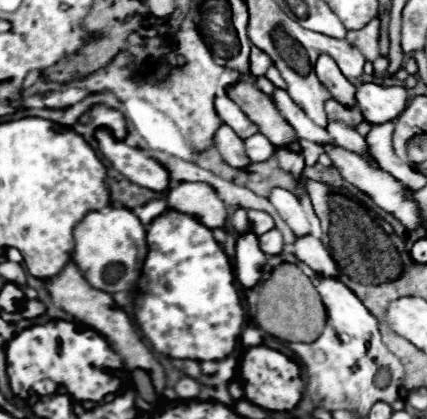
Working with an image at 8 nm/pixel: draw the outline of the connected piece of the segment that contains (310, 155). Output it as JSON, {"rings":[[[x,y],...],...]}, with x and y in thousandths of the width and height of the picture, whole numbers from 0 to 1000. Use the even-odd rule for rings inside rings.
{"rings":[[[703,334],[707,344],[707,372],[717,382],[717,396],[735,396],[745,387],[745,372],[754,368],[754,353],[745,344],[726,344],[721,334]]]}

